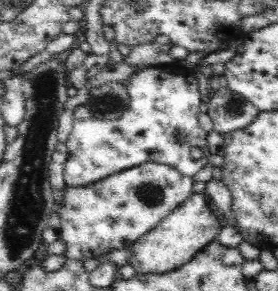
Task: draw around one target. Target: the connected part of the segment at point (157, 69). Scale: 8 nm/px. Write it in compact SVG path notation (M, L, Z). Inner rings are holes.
M166 64L163 66L151 65L140 66L140 68L129 76L124 83L125 91L128 93L130 102L127 111L119 119L97 119L92 116L84 105L78 106L73 114L73 131L67 141L63 144L67 147L67 158L63 166L64 181L69 188L87 188L90 184L102 181L112 174L121 172L145 164L157 162L175 167L181 174L193 178L205 164L209 162L209 151L207 149L207 133L199 125L200 106L202 104L200 83L198 76L190 74L173 74L173 68ZM175 134L179 134L181 141L175 140ZM199 148L202 156L199 159L191 157L191 150Z

